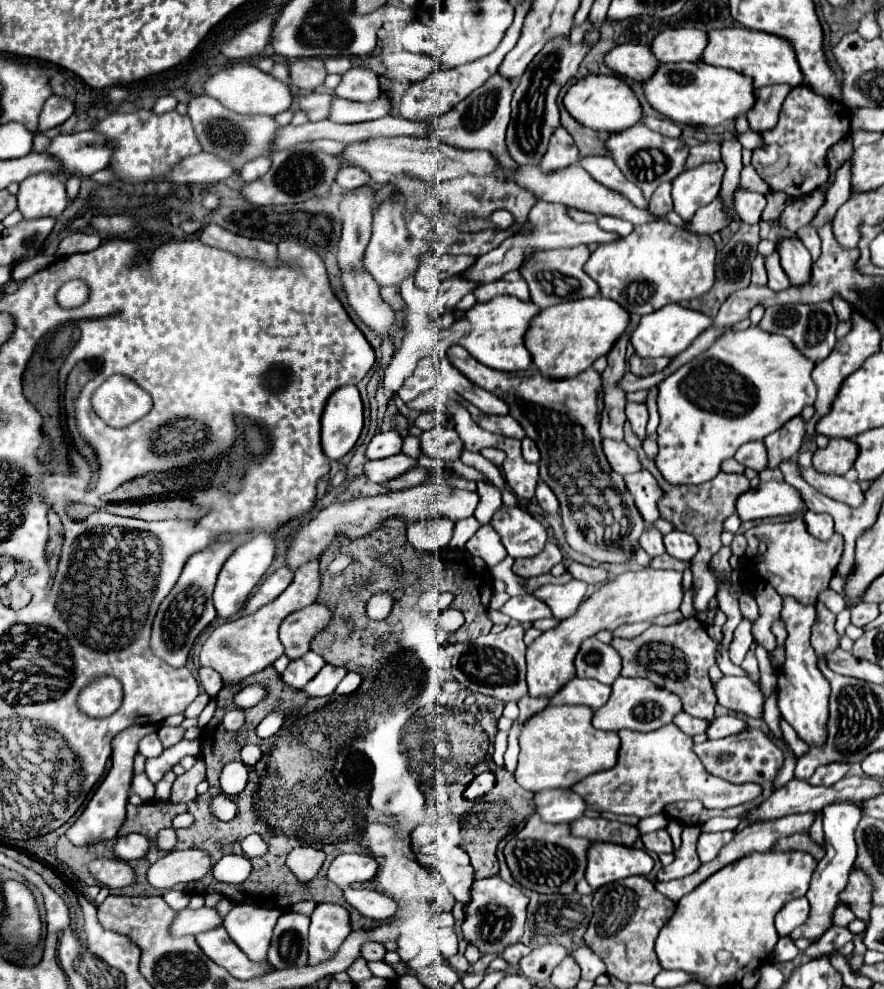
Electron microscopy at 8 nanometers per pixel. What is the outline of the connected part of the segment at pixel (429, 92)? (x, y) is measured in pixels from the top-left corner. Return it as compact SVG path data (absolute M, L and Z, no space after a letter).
M517 5L515 7L515 21L511 23L511 29L507 29L503 41L499 43L499 47L489 53L487 57L479 59L479 61L473 61L473 63L467 63L467 65L461 65L461 67L455 67L455 69L439 69L435 71L433 75L429 75L425 81L419 81L419 83L413 83L405 95L401 97L401 117L403 119L409 119L409 121L427 121L435 115L441 115L441 113L447 113L449 109L453 109L457 103L461 103L469 93L473 93L475 89L479 89L479 85L483 85L489 77L493 77L503 61L503 57L515 47L519 35L521 35L521 27L523 27L523 19L525 15L529 13L531 5Z

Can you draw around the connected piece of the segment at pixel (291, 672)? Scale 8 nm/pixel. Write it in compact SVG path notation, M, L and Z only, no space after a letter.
M309 651L309 653L305 653L303 657L291 661L291 663L287 665L285 673L281 675L281 679L283 679L289 687L293 687L293 689L301 689L305 683L309 683L309 681L321 671L323 665L325 665L323 657L319 657L317 653Z

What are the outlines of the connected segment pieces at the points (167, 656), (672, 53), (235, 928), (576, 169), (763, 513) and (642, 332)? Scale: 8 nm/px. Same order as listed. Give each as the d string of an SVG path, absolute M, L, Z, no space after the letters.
M219 537L217 543L211 545L209 549L191 555L183 567L179 581L159 605L153 621L153 629L151 629L151 651L171 667L183 667L187 663L187 655L191 651L195 637L215 619L217 613L211 601L211 593L213 593L219 569L223 567L223 563L227 561L227 557L233 553L235 547L237 547L237 541L225 541Z
M665 29L651 41L651 51L661 63L699 61L707 45L707 35L701 29Z
M235 905L227 913L223 927L251 961L263 963L267 961L271 933L279 917L281 917L279 909L265 909L257 905Z
M521 165L519 173L517 173L517 181L521 185L525 185L529 191L535 193L537 199L543 201L553 201L553 203L561 203L567 205L569 209L579 209L579 211L587 211L593 213L597 217L601 215L611 215L611 217L619 217L625 219L633 225L641 225L647 221L653 221L655 215L651 215L649 209L639 209L635 207L631 201L627 201L623 195L599 185L583 167L579 165L571 165L567 169L555 171L555 173L541 173L539 167L531 167L531 165Z
M767 481L757 489L749 489L737 497L737 515L741 521L753 521L763 517L785 517L801 511L803 499L799 491L787 483Z
M665 305L663 309L649 313L647 317L641 317L637 329L633 331L631 345L639 357L669 357L669 359L673 359L679 353L683 353L693 343L693 339L699 337L711 323L713 323L713 319L699 311L691 311L681 305Z

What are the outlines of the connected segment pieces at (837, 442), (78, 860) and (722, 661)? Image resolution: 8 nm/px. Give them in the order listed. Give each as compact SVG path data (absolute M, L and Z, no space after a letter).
M831 439L825 449L817 449L813 455L813 467L819 473L845 475L857 457L857 443L853 439Z
M65 835L59 837L55 853L59 857L59 861L63 861L65 865L69 865L69 869L87 885L93 885L93 875L89 873L87 865L93 859L101 859L101 857L109 857L111 855L111 841L101 841L97 845L85 845L85 847L77 847L71 845L71 841L67 841Z
M717 645L717 665L723 671L723 675L745 675L745 671L741 667L731 663L729 653L727 653L727 649L723 645Z

